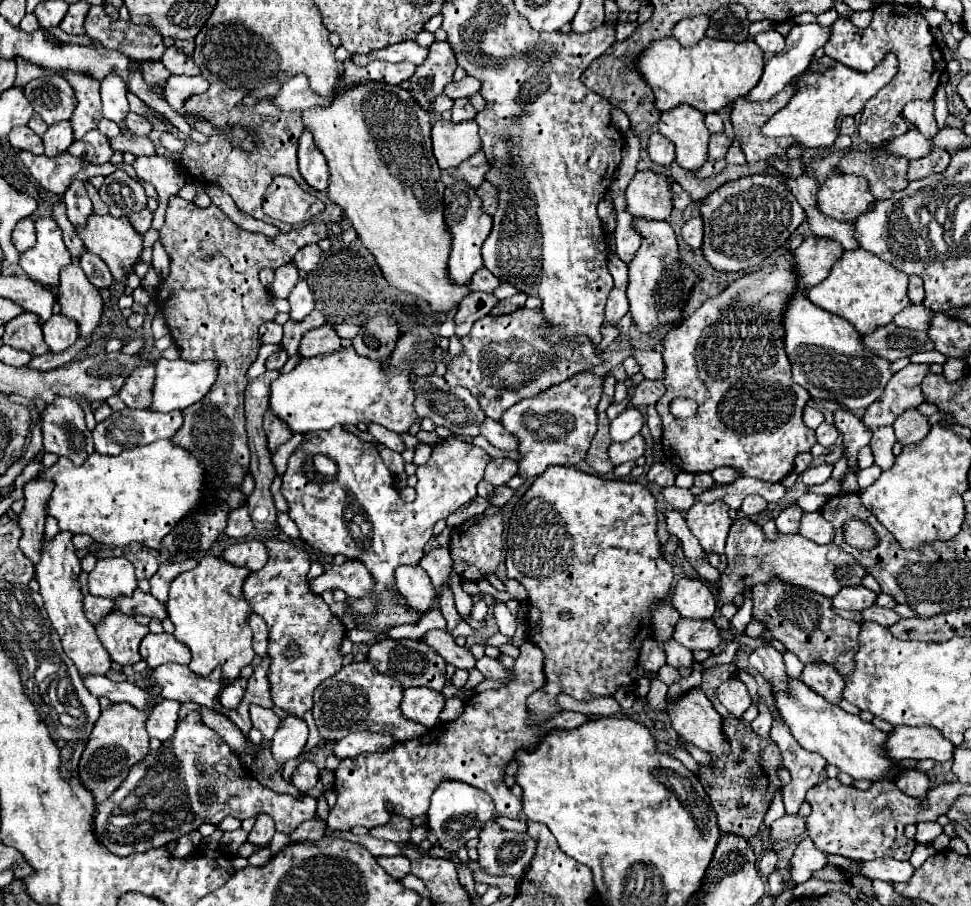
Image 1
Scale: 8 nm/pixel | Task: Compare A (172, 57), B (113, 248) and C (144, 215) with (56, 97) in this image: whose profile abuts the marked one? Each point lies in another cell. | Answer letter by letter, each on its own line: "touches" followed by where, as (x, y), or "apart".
A: apart
B: apart
C: apart

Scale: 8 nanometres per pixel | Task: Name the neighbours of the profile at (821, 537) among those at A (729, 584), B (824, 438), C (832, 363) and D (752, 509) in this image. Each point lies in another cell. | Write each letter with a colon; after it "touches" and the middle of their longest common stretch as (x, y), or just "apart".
A: touches (813, 541)
B: apart
C: apart
D: apart

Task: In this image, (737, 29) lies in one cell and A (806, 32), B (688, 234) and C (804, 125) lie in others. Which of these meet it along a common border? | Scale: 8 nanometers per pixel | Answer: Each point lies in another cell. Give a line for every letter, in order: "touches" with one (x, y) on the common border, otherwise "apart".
A: apart
B: apart
C: apart

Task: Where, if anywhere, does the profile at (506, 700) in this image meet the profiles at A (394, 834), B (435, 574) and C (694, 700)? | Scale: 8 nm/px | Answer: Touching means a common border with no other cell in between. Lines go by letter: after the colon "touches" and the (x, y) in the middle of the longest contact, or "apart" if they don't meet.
A: touches (390, 819)
B: apart
C: apart

